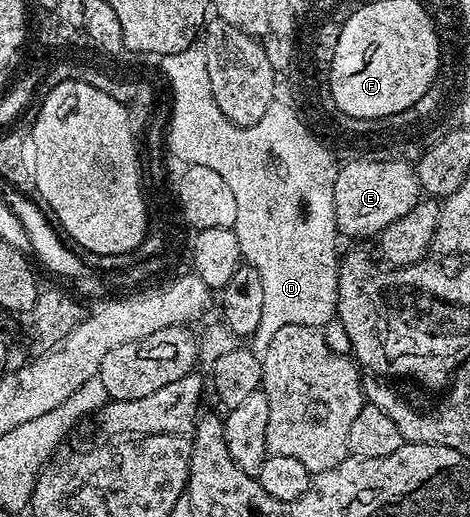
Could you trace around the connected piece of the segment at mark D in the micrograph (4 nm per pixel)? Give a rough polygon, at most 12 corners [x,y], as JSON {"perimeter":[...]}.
{"perimeter":[[166,55],[166,149],[226,179],[274,331],[336,317],[328,153],[283,103],[236,125]]}

